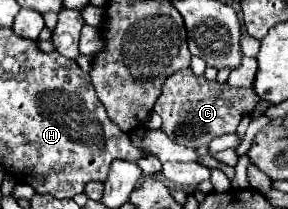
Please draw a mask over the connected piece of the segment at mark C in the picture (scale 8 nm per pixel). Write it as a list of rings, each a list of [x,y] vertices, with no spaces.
[[[183,69],[171,75],[165,85],[163,93],[159,95],[153,111],[161,115],[163,125],[161,129],[167,133],[171,141],[183,147],[207,147],[215,137],[225,133],[233,133],[241,121],[243,113],[251,113],[259,95],[253,89],[233,89],[227,83],[219,85],[217,81],[207,81],[205,77],[195,77],[191,69]]]

